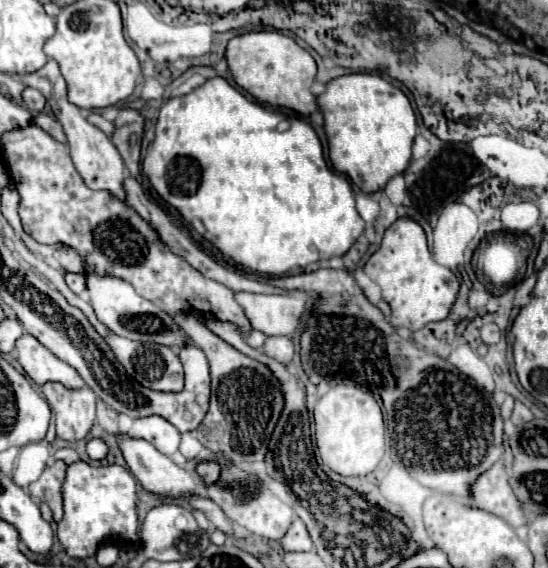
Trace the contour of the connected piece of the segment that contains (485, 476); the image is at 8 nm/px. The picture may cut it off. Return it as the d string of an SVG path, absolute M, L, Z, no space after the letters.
M502 463L492 465L470 485L470 497L476 507L506 519L510 525L524 525L526 521L524 509L512 499L512 491L508 491L508 475Z

